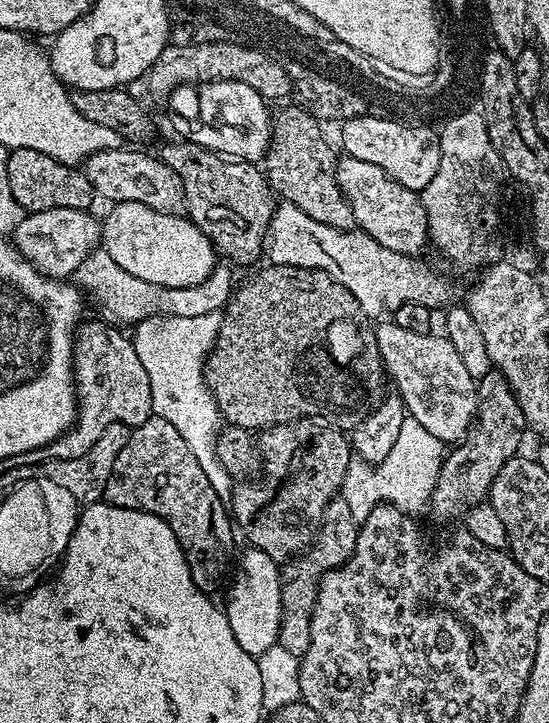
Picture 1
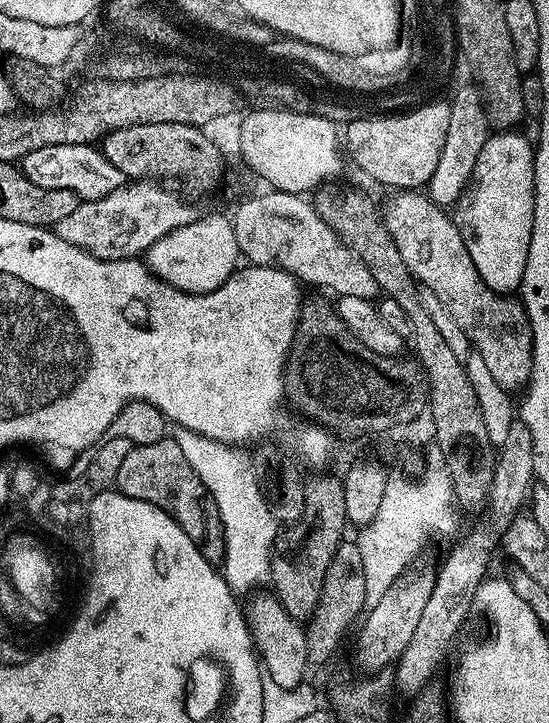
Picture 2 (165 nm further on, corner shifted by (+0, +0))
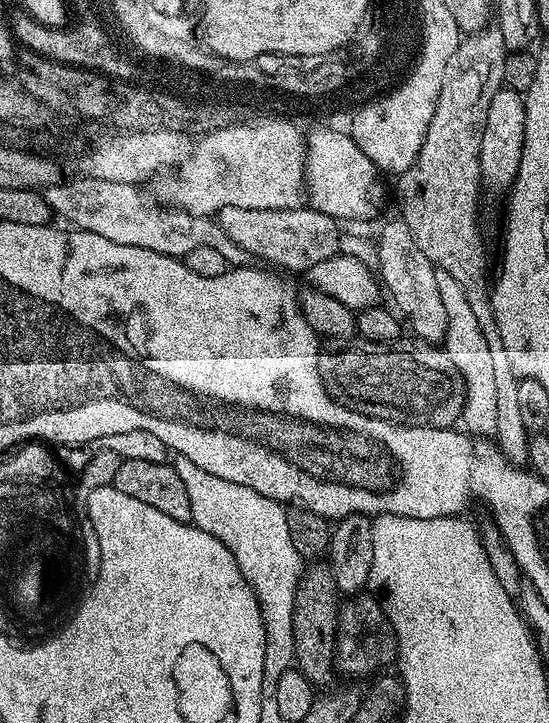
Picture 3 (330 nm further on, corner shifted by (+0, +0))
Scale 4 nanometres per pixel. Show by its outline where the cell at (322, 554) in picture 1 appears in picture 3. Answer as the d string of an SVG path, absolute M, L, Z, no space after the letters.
M356 594L353 595L351 598L345 599L343 601L342 607L340 609L340 617L338 618L338 626L336 627L336 655L334 657L334 664L337 669L340 668L342 671L345 672L348 676L368 676L371 672L379 673L381 670L379 668L384 668L387 666L388 663L395 661L397 659L398 653L396 650L396 635L394 634L394 630L390 626L390 622L386 618L386 614L384 613L384 609L377 597L375 595L372 596L364 596L365 594Z

